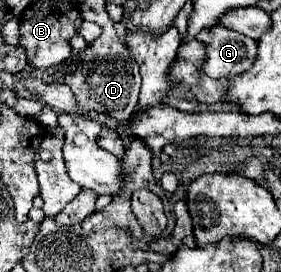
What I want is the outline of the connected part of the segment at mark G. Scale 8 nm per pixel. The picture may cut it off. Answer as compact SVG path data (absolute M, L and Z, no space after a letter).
M225 26L203 30L197 36L207 44L203 74L215 80L229 80L249 70L257 58L257 42Z

